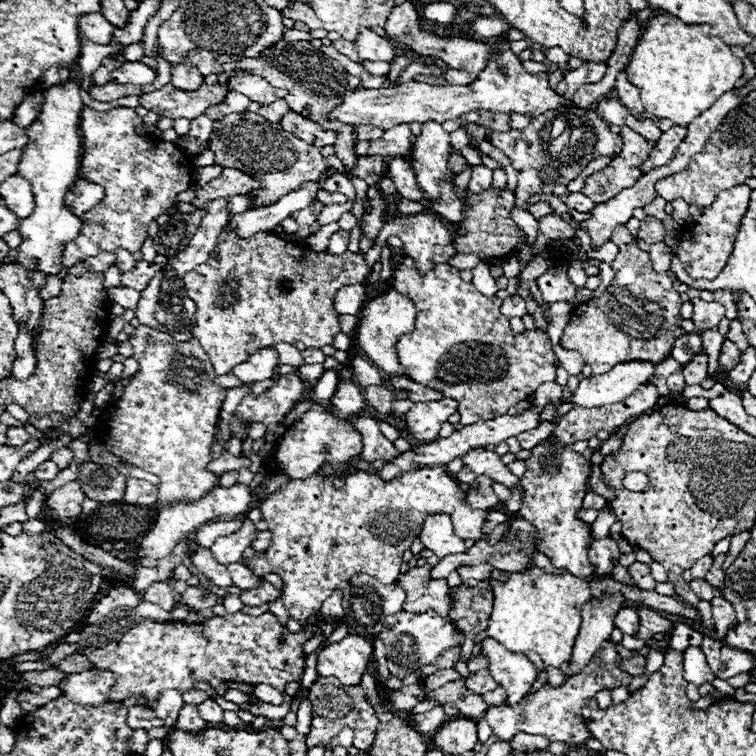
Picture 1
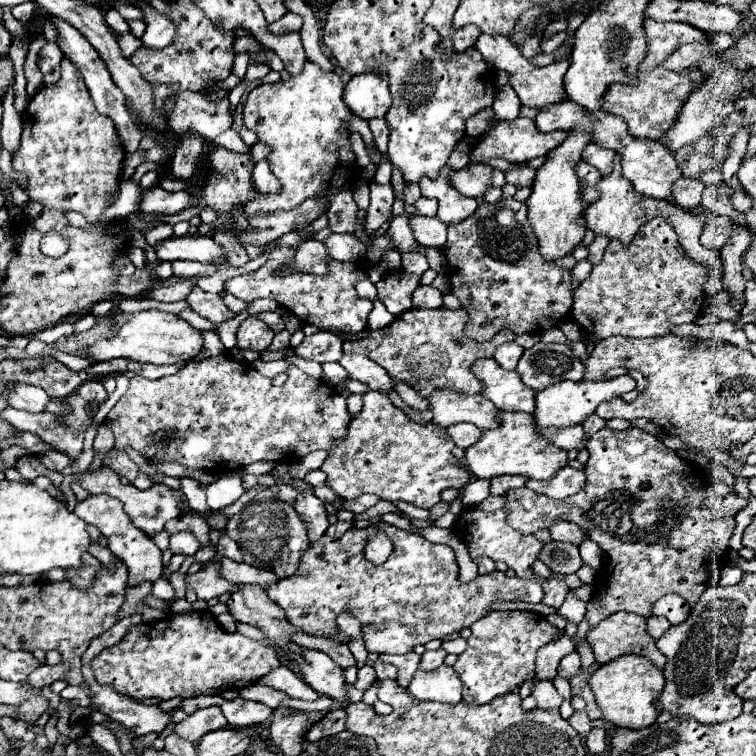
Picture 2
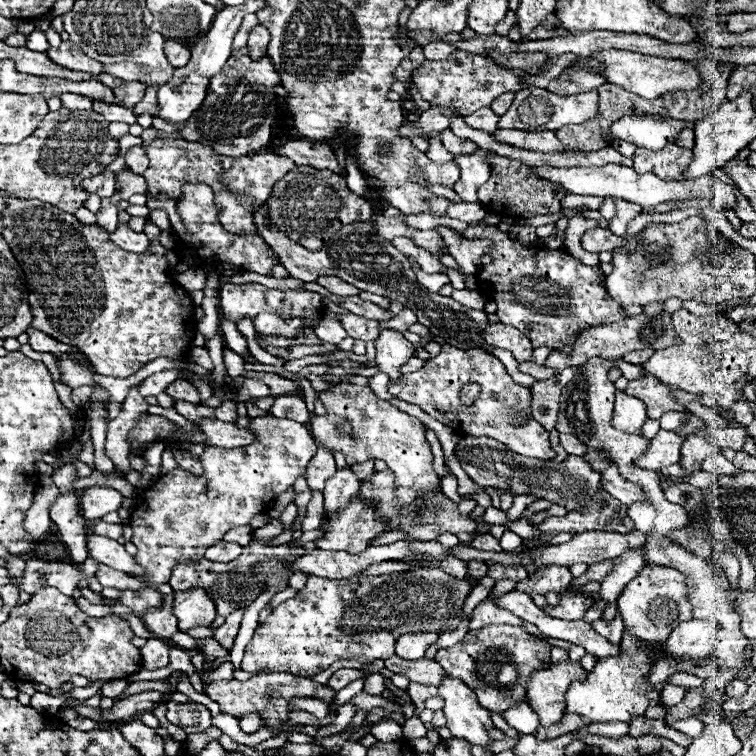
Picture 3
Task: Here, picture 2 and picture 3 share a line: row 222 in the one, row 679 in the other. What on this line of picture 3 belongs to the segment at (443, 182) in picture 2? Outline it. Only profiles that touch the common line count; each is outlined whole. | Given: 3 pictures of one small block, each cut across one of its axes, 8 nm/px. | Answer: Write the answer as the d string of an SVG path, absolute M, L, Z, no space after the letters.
M444 676L438 696L444 698L444 714L448 728L456 738L466 740L470 746L486 746L492 742L488 732L494 728L490 712L482 708L476 700L476 694L462 682L450 676Z

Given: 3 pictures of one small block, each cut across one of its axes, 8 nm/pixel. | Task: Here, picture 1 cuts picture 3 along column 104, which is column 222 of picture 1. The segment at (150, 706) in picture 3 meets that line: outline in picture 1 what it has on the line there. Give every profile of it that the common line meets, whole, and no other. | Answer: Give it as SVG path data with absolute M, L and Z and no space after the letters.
M204 700L202 704L198 704L198 710L200 710L200 716L202 716L206 722L210 722L210 724L222 722L224 710L222 710L214 700Z

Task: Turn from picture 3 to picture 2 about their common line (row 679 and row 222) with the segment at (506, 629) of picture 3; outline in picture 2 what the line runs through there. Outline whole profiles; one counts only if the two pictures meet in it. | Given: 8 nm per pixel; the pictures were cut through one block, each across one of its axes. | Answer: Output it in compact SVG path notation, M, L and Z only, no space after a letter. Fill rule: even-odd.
M506 198L496 204L482 202L472 216L458 224L450 224L448 240L442 252L450 268L450 292L462 302L462 308L470 314L470 326L466 328L466 334L476 340L488 340L502 328L510 328L514 334L544 332L558 326L572 310L572 274L570 270L562 270L554 262L542 258L542 254L538 252L536 234L532 232L532 226L526 218L526 204L516 198ZM500 208L510 208L514 212L516 224L512 228L498 224L496 214Z

